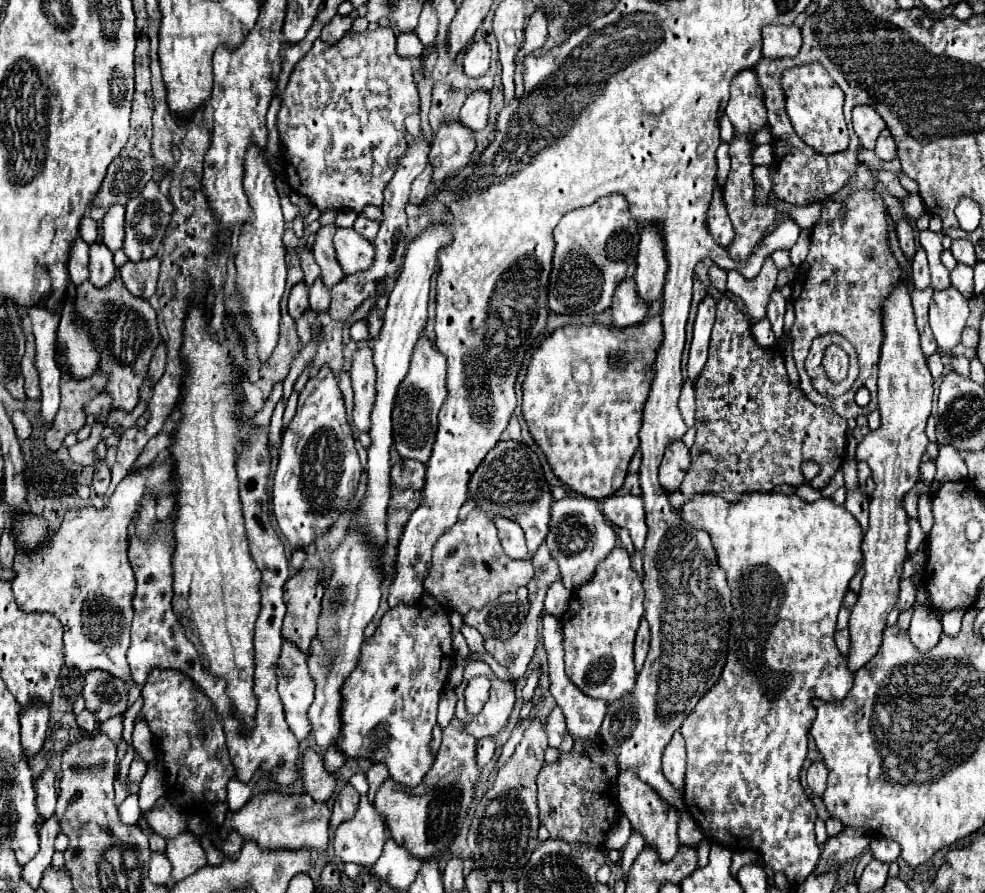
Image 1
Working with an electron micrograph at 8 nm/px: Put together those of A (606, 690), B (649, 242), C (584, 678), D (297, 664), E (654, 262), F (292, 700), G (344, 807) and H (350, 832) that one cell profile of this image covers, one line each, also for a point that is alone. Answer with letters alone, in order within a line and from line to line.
A C
B E
D F
G
H

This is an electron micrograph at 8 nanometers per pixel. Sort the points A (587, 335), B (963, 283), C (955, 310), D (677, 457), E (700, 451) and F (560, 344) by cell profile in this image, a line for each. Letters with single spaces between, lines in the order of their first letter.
A F
B
C
D
E

